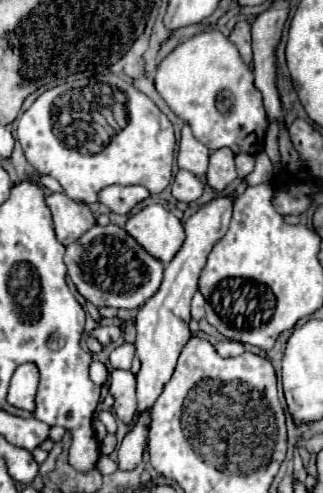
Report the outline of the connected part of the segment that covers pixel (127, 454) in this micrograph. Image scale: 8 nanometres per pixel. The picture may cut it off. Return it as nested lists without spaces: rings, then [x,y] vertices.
[[[227,195],[211,201],[209,205],[201,207],[193,217],[185,221],[185,243],[181,245],[179,253],[173,261],[165,267],[165,277],[159,291],[139,309],[137,313],[137,341],[135,349],[141,359],[141,371],[137,375],[137,399],[139,399],[139,421],[135,429],[131,429],[121,447],[119,447],[119,469],[127,471],[133,469],[141,459],[147,445],[147,429],[149,429],[149,409],[157,401],[163,391],[165,381],[171,379],[179,351],[189,341],[189,305],[191,297],[197,291],[197,279],[201,275],[203,265],[207,263],[207,255],[211,253],[213,245],[227,233],[231,221],[233,199]]]

